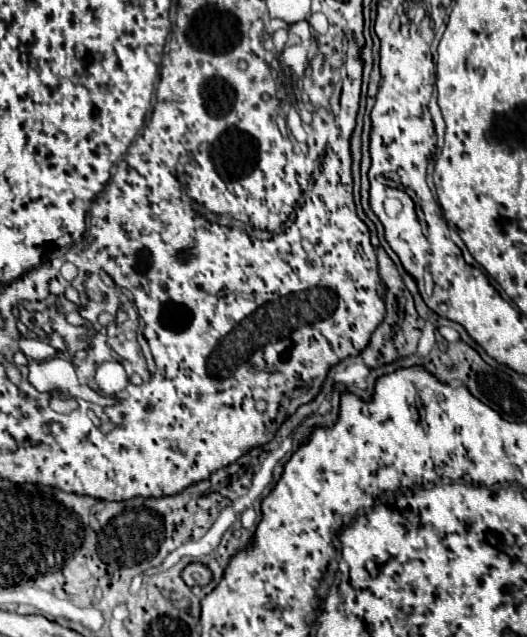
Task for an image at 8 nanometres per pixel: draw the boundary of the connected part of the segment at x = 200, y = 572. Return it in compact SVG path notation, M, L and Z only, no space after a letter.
M190 563L184 571L182 571L182 579L186 581L186 585L190 587L204 587L212 581L212 573L206 565L200 565L200 563Z

